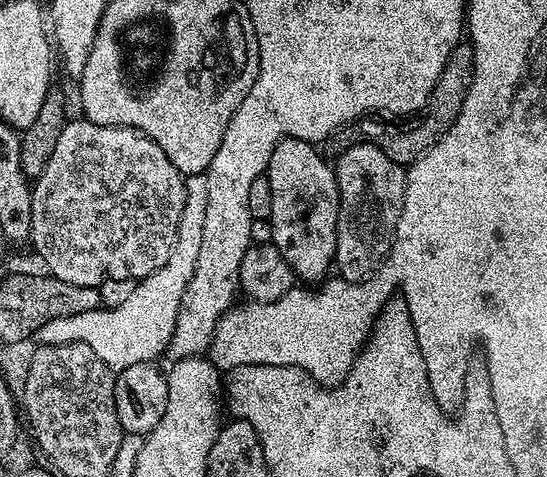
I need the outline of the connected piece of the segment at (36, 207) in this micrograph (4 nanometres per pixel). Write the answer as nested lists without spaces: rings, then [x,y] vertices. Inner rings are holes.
[[[78,118],[70,119],[59,134],[59,142],[55,142],[55,150],[51,150],[51,158],[47,158],[47,166],[43,166],[43,174],[35,177],[31,184],[31,244],[37,247],[41,260],[46,264],[48,275],[59,278],[63,282],[75,282],[75,286],[91,286],[101,288],[108,280],[129,280],[136,282],[149,276],[171,254],[171,246],[175,246],[175,234],[179,230],[179,218],[183,218],[185,205],[185,177],[181,171],[163,154],[163,150],[151,138],[133,128],[116,128],[115,126],[99,126],[95,122]]]

